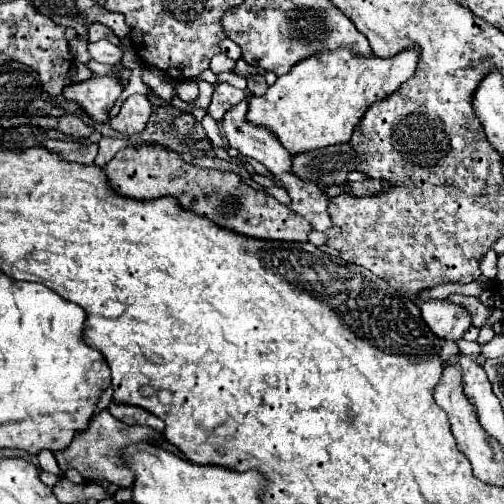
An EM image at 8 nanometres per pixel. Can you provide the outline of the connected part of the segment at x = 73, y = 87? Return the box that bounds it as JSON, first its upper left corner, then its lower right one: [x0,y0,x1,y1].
[64,74,122,122]

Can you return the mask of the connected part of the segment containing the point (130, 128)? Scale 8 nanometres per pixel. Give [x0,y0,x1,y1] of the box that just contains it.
[110,94,152,136]

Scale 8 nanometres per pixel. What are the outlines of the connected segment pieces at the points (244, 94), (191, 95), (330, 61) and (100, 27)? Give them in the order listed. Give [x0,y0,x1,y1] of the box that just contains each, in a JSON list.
[[208,82,250,122],[176,80,198,102],[248,46,420,154],[88,24,120,46]]

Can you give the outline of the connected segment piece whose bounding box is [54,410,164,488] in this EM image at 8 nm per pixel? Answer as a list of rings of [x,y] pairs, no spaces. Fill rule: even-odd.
[[[102,410],[98,414],[94,414],[88,422],[88,426],[80,432],[76,432],[74,440],[70,442],[70,446],[66,450],[54,452],[58,466],[62,472],[76,468],[88,482],[110,482],[116,486],[132,486],[132,472],[122,464],[124,460],[120,458],[120,450],[130,444],[130,442],[140,442],[140,440],[160,440],[160,444],[164,444],[162,438],[158,438],[158,434],[152,434],[148,428],[144,426],[130,426],[124,424],[120,420],[116,420],[108,410]]]

